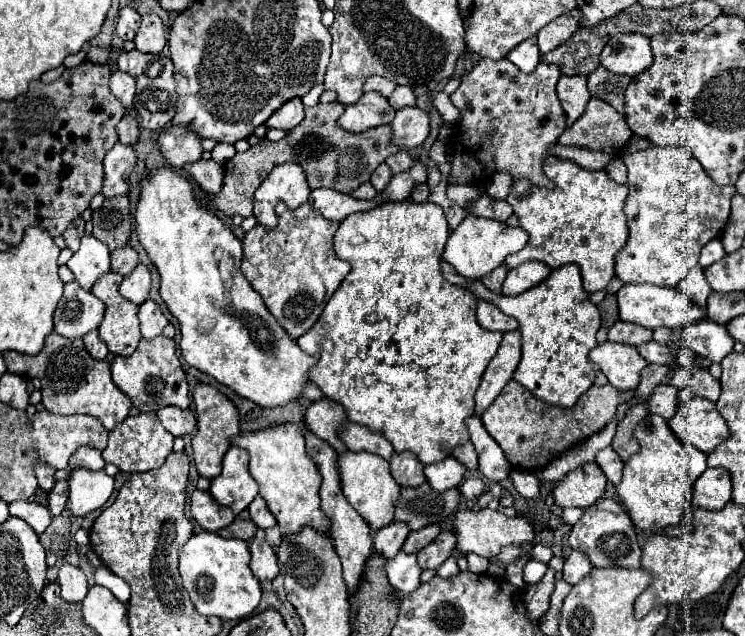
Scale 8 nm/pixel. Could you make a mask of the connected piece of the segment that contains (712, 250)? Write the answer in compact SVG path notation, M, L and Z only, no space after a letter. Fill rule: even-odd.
M714 238L712 242L708 242L704 248L702 248L702 252L700 252L700 258L698 258L698 266L702 266L702 268L708 268L710 264L714 264L714 262L718 262L720 258L724 258L724 248L722 248L722 242L718 240L718 238Z

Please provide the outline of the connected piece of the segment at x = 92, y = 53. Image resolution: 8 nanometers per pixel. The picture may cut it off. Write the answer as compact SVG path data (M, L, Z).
M92 47L87 52L86 58L96 64L106 64L109 58L109 50L100 47Z

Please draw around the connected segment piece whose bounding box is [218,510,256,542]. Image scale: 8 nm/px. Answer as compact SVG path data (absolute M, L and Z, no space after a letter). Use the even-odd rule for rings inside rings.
M244 510L242 514L236 516L236 520L228 528L222 528L218 534L224 538L238 538L238 540L248 542L254 538L254 532L256 532L256 524L252 522L248 510Z

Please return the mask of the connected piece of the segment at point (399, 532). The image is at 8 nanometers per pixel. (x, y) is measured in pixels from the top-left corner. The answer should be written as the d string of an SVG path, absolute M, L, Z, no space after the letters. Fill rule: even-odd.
M388 524L380 530L376 530L374 534L374 552L380 554L382 558L390 558L390 556L396 556L396 552L402 548L404 544L404 538L408 536L408 526L406 524Z

